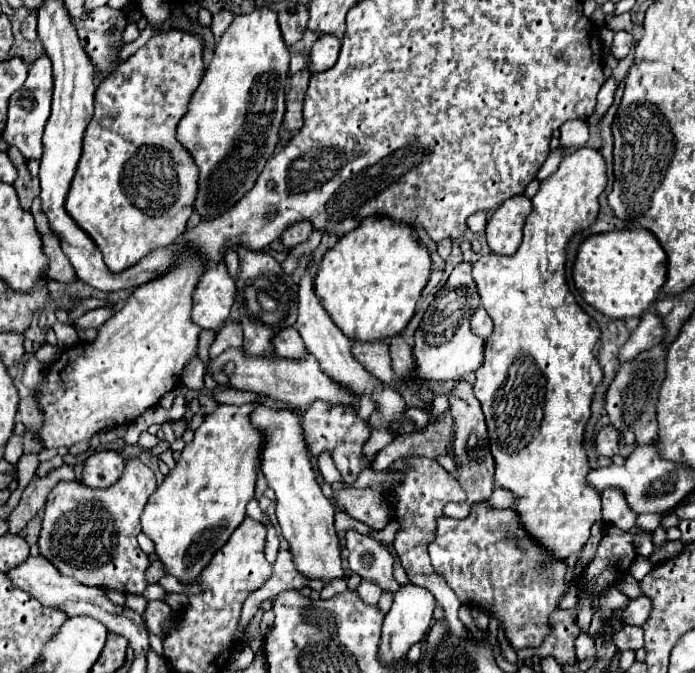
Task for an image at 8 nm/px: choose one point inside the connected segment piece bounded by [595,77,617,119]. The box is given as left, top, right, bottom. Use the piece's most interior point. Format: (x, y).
(605, 98)

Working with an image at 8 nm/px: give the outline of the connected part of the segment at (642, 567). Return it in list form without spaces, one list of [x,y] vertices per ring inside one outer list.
[[[643,557],[643,559],[637,559],[637,561],[633,563],[633,569],[629,569],[629,573],[631,573],[637,581],[641,581],[651,569],[653,569],[653,565]]]

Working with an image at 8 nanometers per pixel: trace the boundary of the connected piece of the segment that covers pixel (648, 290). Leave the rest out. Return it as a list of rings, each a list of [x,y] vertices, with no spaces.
[[[621,229],[583,241],[573,267],[573,279],[583,299],[613,319],[641,317],[667,281],[667,253],[647,229]]]

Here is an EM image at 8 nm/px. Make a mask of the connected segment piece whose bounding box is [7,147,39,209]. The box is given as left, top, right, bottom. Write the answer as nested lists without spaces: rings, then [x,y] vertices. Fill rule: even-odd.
[[[9,147],[7,153],[9,153],[11,161],[17,165],[17,171],[19,171],[19,177],[17,177],[17,181],[13,183],[13,187],[15,187],[17,195],[19,195],[19,199],[21,199],[21,207],[23,207],[23,209],[31,209],[33,199],[39,195],[39,181],[29,175],[29,171],[27,171],[27,161],[21,159],[21,155],[17,153],[17,149]]]

